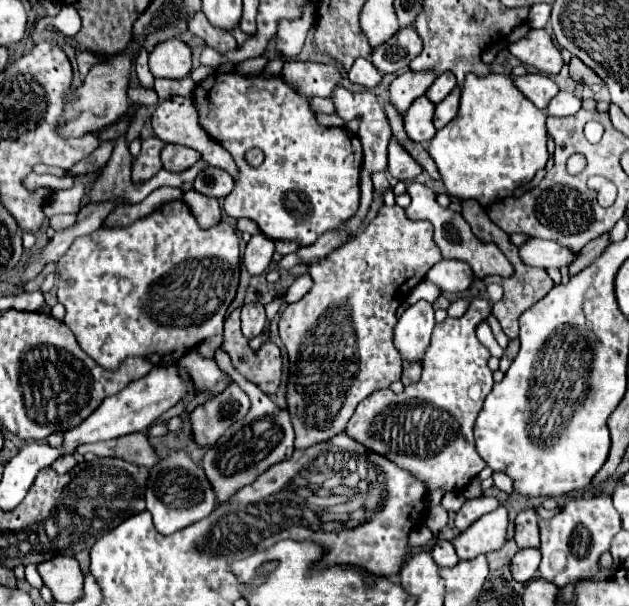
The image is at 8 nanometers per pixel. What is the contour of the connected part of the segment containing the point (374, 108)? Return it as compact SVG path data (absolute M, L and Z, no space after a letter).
M337 86L331 94L331 100L335 104L335 110L337 110L337 116L343 118L345 122L353 120L353 118L361 118L361 126L359 126L359 140L363 144L363 170L361 170L361 204L359 204L359 210L349 218L345 220L345 230L349 234L355 234L361 230L363 222L365 222L365 216L369 212L369 206L373 202L373 182L371 182L371 174L373 172L385 172L387 170L387 144L389 144L389 138L391 138L391 128L389 128L389 122L387 122L387 116L377 100L377 96L373 92L349 92L341 86Z

